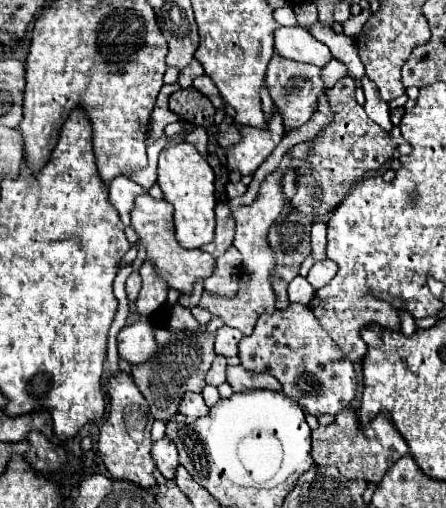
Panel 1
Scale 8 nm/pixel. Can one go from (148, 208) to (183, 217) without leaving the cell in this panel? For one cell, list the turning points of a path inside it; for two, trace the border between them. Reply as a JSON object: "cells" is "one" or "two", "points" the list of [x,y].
{"cells":"two","points":[[164,199],[167,200],[167,203],[174,206],[175,237],[178,244],[188,250],[202,249]]}

